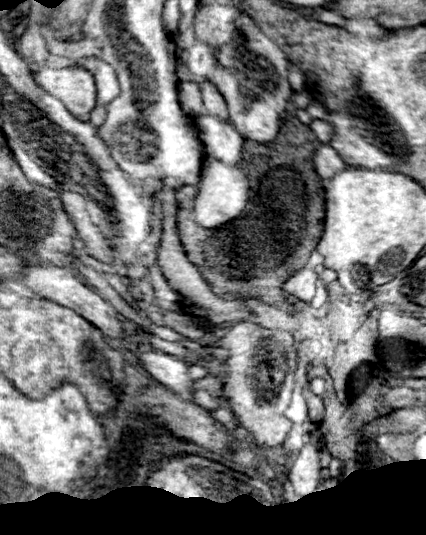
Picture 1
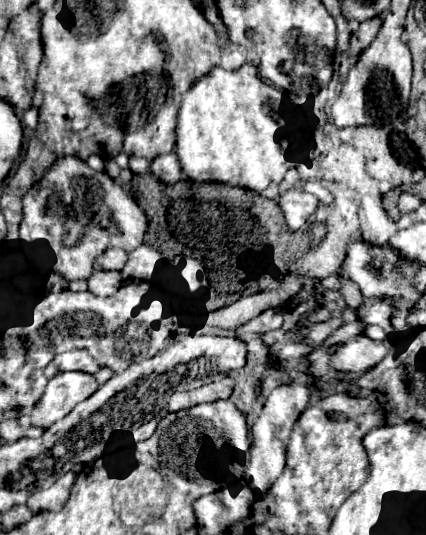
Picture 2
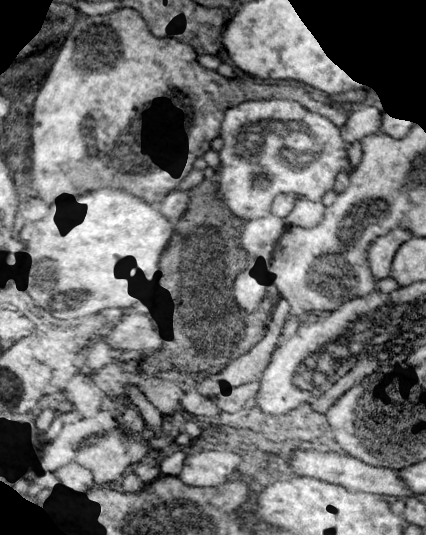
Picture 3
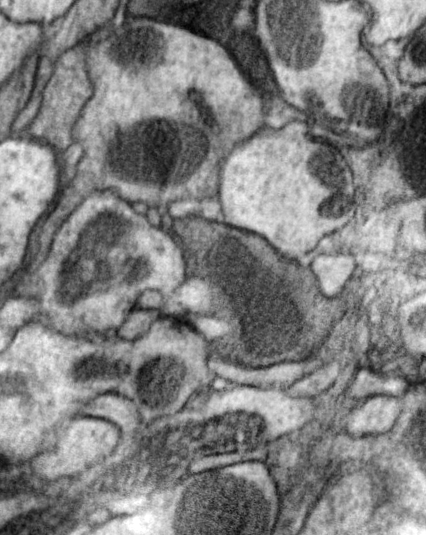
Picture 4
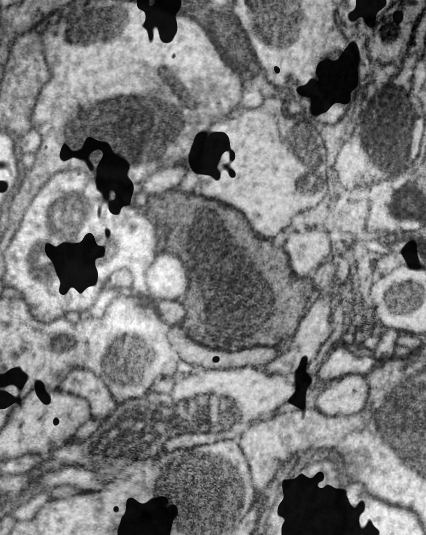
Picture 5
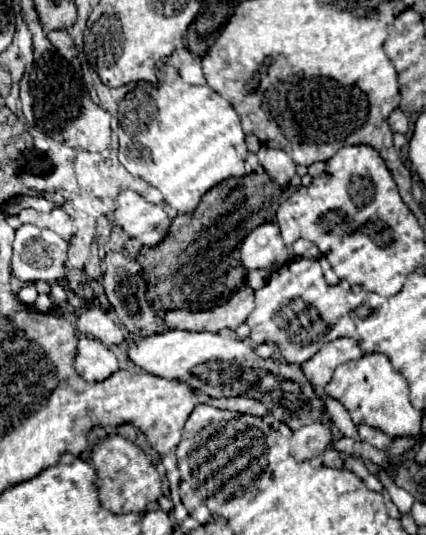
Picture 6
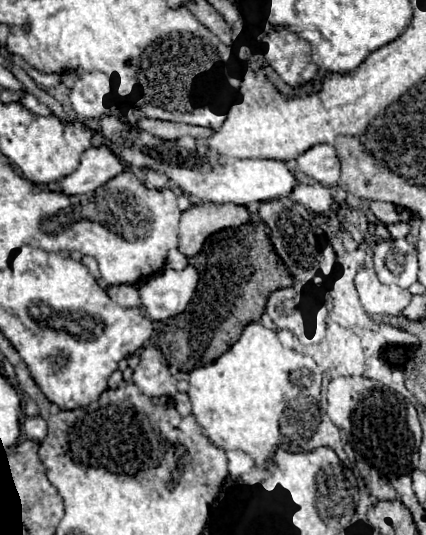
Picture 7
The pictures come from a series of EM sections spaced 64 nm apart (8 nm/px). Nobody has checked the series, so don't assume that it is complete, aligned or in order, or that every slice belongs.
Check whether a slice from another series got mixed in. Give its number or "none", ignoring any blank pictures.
none

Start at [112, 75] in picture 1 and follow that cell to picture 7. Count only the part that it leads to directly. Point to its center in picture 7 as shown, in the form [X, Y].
[97, 165]

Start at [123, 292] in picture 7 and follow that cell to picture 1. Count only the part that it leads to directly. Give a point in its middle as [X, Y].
[212, 98]

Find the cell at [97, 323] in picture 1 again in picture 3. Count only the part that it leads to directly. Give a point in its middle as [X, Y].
[336, 468]

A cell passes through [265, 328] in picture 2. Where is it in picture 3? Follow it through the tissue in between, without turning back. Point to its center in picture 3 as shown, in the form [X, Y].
[232, 400]

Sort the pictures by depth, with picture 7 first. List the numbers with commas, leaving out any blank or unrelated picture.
7, 6, 5, 4, 3, 2, 1

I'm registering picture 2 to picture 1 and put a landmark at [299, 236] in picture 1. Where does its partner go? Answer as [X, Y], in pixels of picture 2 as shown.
[240, 209]

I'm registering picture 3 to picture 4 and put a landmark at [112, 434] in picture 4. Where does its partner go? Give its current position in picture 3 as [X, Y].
[400, 275]

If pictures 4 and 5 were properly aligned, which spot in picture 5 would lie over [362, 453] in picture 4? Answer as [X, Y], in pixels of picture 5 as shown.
[334, 432]

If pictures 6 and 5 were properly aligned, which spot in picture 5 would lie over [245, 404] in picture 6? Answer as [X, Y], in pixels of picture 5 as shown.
[184, 439]

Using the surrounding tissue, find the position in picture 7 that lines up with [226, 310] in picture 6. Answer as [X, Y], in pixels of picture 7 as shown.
[201, 227]

